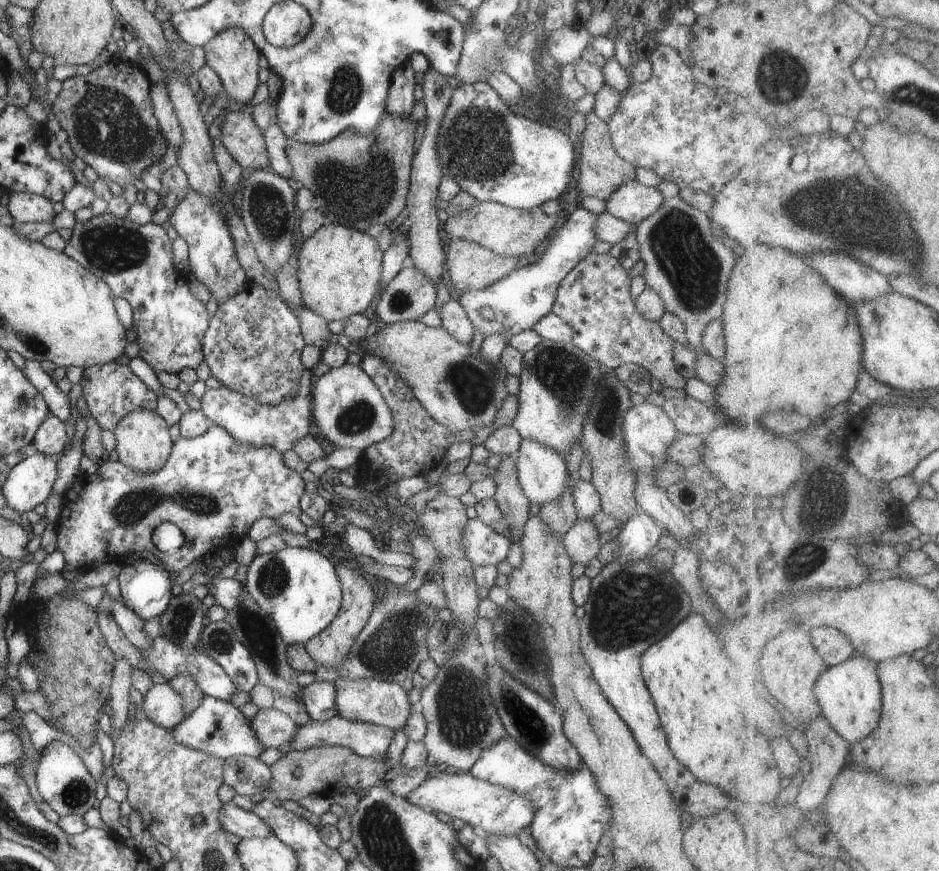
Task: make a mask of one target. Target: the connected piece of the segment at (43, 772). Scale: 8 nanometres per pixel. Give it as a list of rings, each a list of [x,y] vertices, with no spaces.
[[[53,740],[41,752],[41,758],[36,770],[36,788],[43,800],[46,801],[59,816],[78,814],[83,817],[96,802],[95,780],[82,758],[68,744]]]

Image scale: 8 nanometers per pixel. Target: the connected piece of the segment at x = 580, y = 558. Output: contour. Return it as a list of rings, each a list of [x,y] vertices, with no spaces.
[[[580,519],[574,523],[574,526],[563,536],[563,543],[572,564],[587,565],[594,557],[598,557],[603,544],[600,543],[599,530],[589,519]]]

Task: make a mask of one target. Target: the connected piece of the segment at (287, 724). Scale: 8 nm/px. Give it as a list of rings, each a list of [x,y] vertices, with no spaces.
[[[260,709],[250,719],[252,730],[265,748],[275,749],[288,745],[298,730],[298,725],[289,715],[278,709]]]

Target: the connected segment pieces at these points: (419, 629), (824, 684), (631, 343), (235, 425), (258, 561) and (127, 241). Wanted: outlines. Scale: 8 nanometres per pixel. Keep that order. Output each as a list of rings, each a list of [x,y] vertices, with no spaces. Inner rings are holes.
[[[394,584],[392,588],[387,588],[383,596],[375,602],[372,614],[360,634],[356,637],[344,664],[339,665],[335,669],[318,665],[313,672],[316,681],[332,683],[335,678],[344,677],[347,679],[387,680],[402,685],[406,678],[412,678],[412,674],[418,670],[420,662],[429,657],[429,646],[425,638],[430,627],[436,622],[440,609],[423,603],[417,595],[417,591],[402,590],[400,587],[400,585]]]
[[[858,655],[846,662],[831,666],[820,677],[817,696],[830,724],[851,742],[852,746],[867,739],[883,722],[884,689],[879,662],[869,656]]]
[[[588,253],[562,279],[551,312],[573,328],[572,342],[608,370],[625,362],[633,362],[649,370],[651,376],[660,380],[664,387],[682,390],[687,381],[682,377],[682,371],[674,358],[676,342],[662,331],[659,321],[651,322],[638,313],[634,300],[630,297],[630,283],[627,270],[610,253]]]
[[[305,369],[300,379],[299,391],[284,399],[279,405],[264,405],[252,397],[242,396],[232,389],[220,386],[206,391],[202,400],[202,411],[214,425],[222,427],[239,445],[251,448],[272,447],[280,452],[291,449],[297,440],[314,432],[314,422],[310,411],[313,401],[314,376]]]
[[[287,546],[280,552],[256,555],[247,565],[247,577],[243,586],[248,589],[258,606],[271,616],[282,640],[287,645],[305,645],[313,636],[330,626],[339,613],[343,599],[343,588],[334,564],[316,549],[308,547]]]
[[[104,212],[93,216],[85,223],[78,222],[72,229],[70,240],[66,241],[64,254],[79,262],[86,270],[101,278],[111,288],[115,297],[128,300],[133,312],[133,324],[136,328],[137,340],[140,350],[138,356],[154,370],[155,374],[168,372],[179,374],[184,368],[196,370],[203,361],[202,337],[209,325],[210,316],[206,305],[196,300],[190,294],[183,278],[172,262],[172,240],[168,237],[166,226],[146,223],[134,224],[127,218],[120,218]]]

